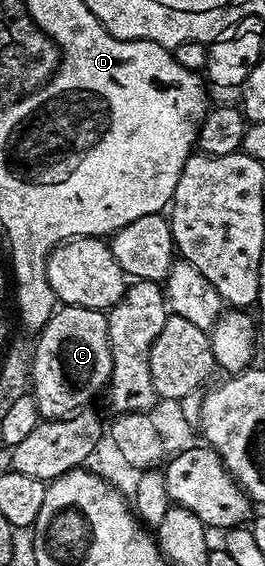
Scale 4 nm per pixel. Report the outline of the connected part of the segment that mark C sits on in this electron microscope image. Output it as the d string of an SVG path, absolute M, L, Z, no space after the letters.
M60 306L39 329L32 349L32 379L30 395L36 399L36 409L44 420L63 420L71 418L77 412L87 409L96 395L107 389L112 378L112 355L108 337L108 318L101 309L82 306Z

